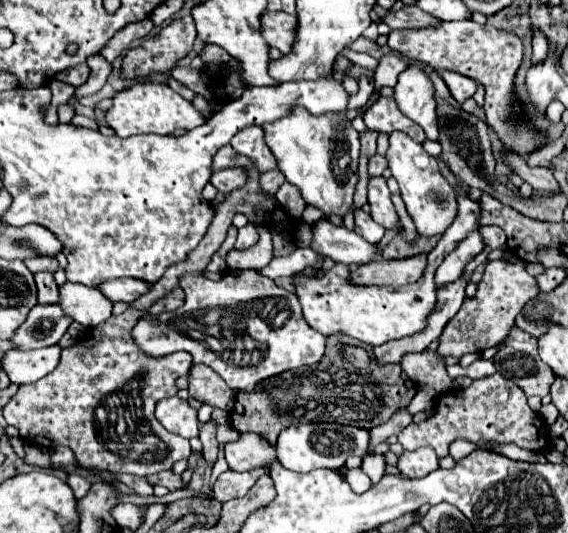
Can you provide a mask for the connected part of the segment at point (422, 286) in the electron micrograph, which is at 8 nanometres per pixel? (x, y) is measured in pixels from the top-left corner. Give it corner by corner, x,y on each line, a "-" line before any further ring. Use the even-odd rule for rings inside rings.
468,196
458,198
458,216
456,222
444,232
436,248
428,254
428,266
424,276
408,286
390,288
390,286
361,286
348,282
348,270
342,270
342,264
336,264
332,270
324,272
322,278
294,274
294,292
302,304
304,318
308,324
320,334
348,334
350,338
360,340
362,344
380,346
388,340
402,338
414,332
420,332
426,326
426,316
436,304
434,290
434,270
440,266
446,254
456,248
456,242
468,234
468,230
476,230
480,224
480,204
470,200

